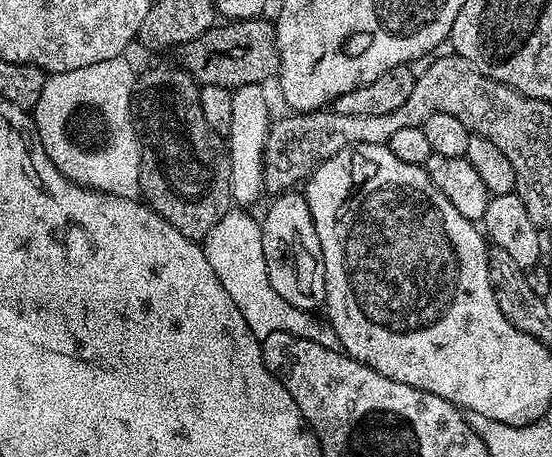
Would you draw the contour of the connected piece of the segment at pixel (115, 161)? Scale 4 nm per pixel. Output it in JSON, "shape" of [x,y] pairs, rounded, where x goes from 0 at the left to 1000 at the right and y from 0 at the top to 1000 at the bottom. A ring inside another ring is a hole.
{"shape":[[[221,120],[208,129],[187,129],[187,138],[165,138],[165,147],[136,147],[136,155],[87,162],[78,182],[78,201],[71,208],[71,225],[63,225],[56,254],[71,287],[78,330],[85,330],[85,348],[100,357],[114,385],[139,405],[152,405],[156,414],[178,414],[183,422],[246,433],[254,425],[259,394],[259,328],[239,274],[237,221],[245,158],[241,160],[241,142],[230,127],[232,123]],[[145,239],[170,239],[183,254],[183,274],[190,280],[190,311],[178,326],[152,326],[150,319],[138,317],[125,293],[125,271]]]}

